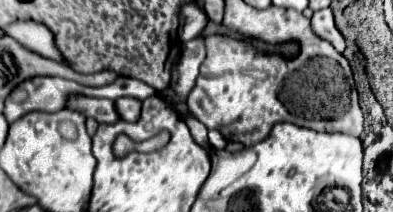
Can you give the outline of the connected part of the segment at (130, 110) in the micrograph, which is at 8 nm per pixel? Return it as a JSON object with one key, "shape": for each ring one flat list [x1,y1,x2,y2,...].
{"shape":[[118,98,116,100,116,110,122,120,136,122,140,118,140,108,142,108,142,102,136,98]]}

